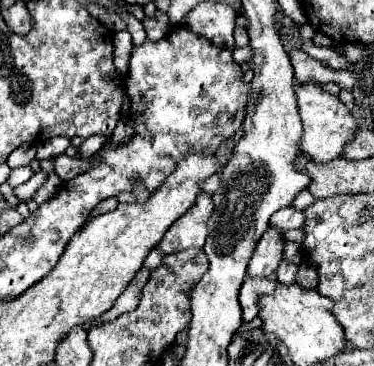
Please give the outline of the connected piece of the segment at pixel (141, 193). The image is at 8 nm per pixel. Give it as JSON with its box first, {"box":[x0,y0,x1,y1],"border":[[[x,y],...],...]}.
{"box":[118,183,150,203],"border":[[[138,183],[136,189],[132,189],[130,193],[120,193],[118,195],[118,203],[126,203],[126,201],[146,201],[150,197],[150,193]]]}

